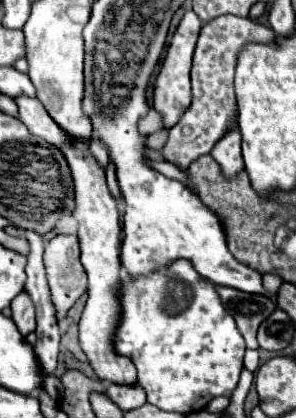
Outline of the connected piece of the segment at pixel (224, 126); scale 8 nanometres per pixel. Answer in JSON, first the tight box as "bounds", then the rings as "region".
{"bounds":[162,16,278,170],"region":[[[220,16],[202,26],[194,64],[192,64],[192,102],[182,112],[178,124],[170,130],[168,142],[162,148],[166,160],[174,162],[180,170],[186,170],[196,158],[210,154],[214,144],[236,126],[236,96],[234,96],[234,70],[236,58],[246,44],[274,44],[278,38],[272,28],[256,24],[250,18]]]}

